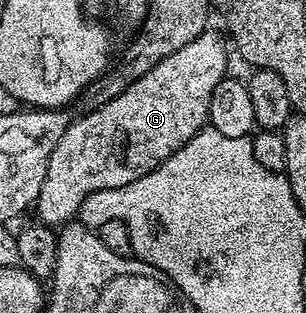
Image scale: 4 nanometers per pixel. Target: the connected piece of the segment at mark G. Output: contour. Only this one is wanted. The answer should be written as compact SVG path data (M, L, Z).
M206 30L175 54L154 63L147 74L127 87L123 94L73 120L51 150L46 177L35 203L36 219L46 226L64 226L80 213L83 202L91 193L127 186L135 182L135 178L151 174L151 170L171 158L171 154L178 152L198 130L206 127L212 94L215 86L227 76L225 67L228 64L229 56L220 38L212 30Z

